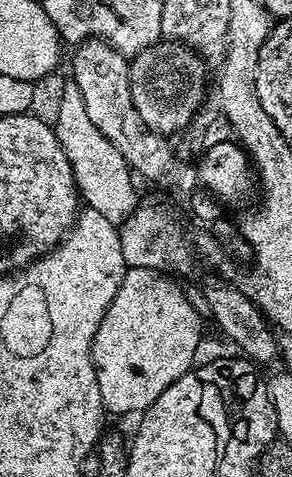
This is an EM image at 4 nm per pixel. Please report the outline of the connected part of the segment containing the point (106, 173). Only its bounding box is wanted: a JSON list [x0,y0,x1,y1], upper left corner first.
[53,75,139,226]

